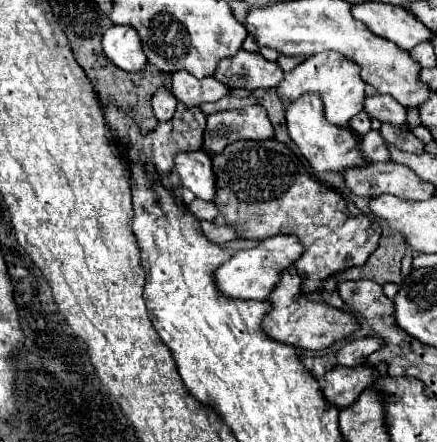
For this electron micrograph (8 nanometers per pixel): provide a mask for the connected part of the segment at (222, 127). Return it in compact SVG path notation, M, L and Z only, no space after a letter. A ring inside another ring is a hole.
M251 105L243 111L223 111L207 117L203 145L211 153L221 153L225 145L239 139L271 139L273 125L261 105Z

